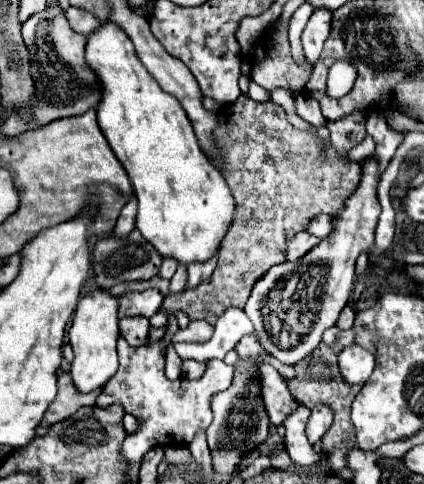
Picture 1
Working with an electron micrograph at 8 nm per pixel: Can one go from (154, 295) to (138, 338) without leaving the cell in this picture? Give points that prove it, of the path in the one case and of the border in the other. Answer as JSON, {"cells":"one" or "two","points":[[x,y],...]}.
{"cells":"two","points":[[121,319],[136,316],[145,316],[149,319]]}

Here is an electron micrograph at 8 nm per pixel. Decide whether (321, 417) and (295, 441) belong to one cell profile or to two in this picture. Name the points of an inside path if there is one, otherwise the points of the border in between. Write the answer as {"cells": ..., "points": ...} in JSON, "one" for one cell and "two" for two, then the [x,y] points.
{"cells":"two","points":[[311,409],[311,416],[309,417],[305,433],[308,437],[308,440],[314,445]]}

